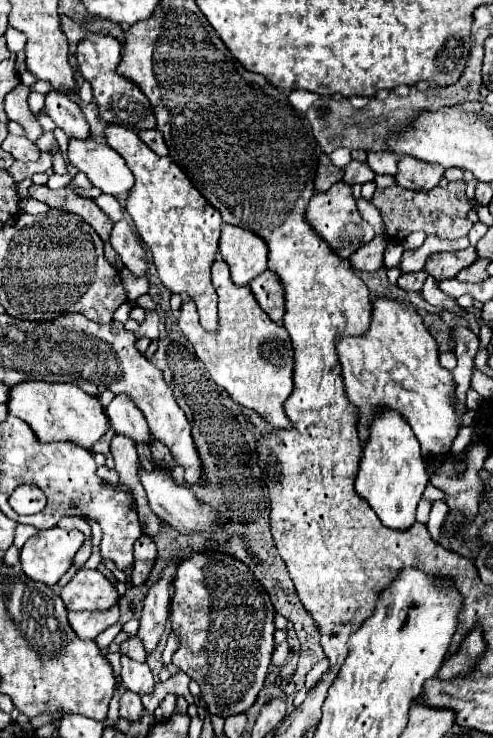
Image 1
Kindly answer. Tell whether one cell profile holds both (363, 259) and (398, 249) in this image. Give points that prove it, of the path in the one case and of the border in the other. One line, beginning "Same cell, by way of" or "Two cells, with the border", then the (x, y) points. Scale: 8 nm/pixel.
Two cells, with the border (383, 267), (383, 255), (388, 240)

